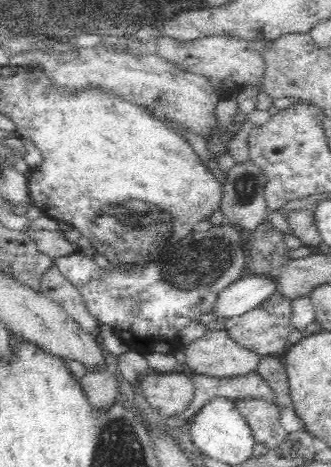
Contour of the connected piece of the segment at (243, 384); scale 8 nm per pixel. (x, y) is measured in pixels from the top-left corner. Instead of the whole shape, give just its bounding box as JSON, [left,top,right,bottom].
[218,371,273,402]

